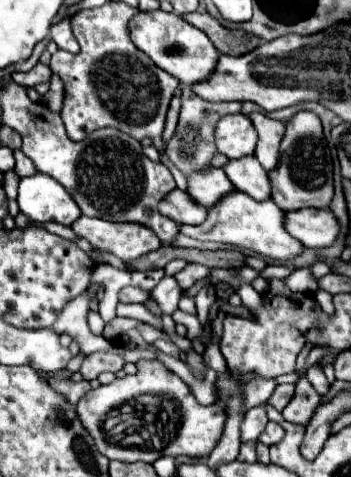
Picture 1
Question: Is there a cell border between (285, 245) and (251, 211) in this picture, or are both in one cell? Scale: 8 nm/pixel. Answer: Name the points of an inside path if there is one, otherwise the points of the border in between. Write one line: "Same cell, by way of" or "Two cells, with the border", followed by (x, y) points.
Same cell, by way of (270, 227)

